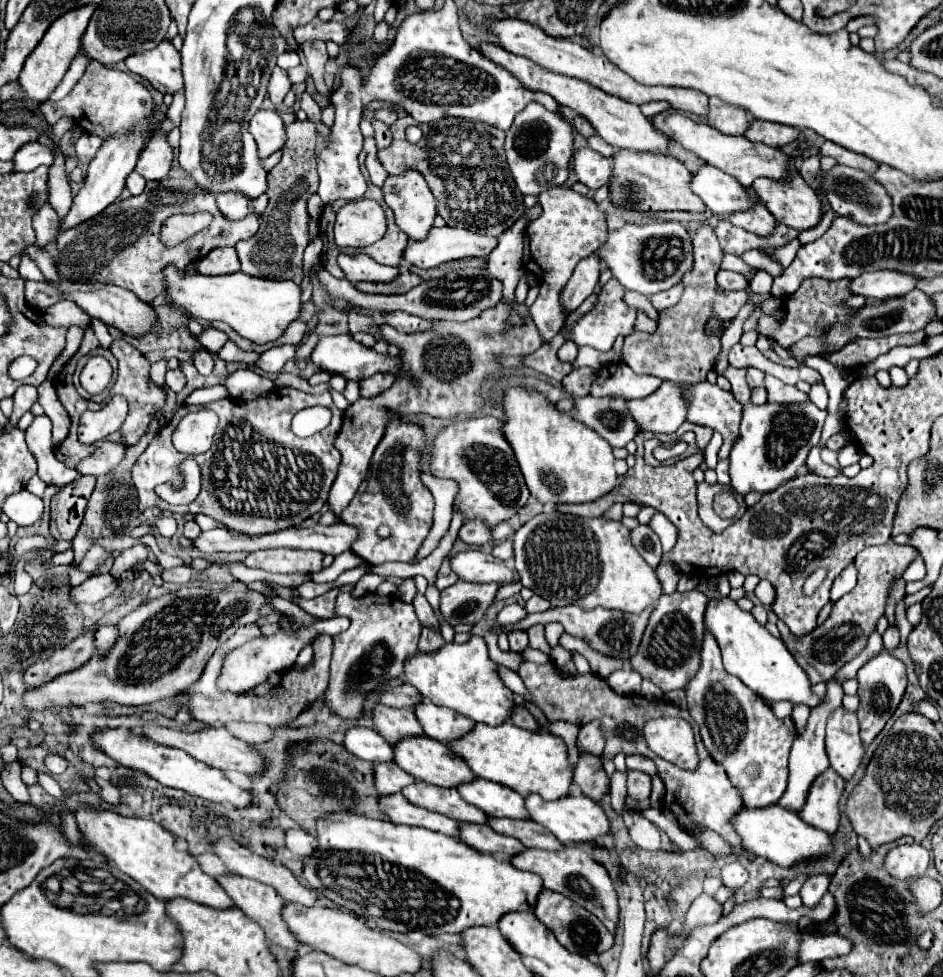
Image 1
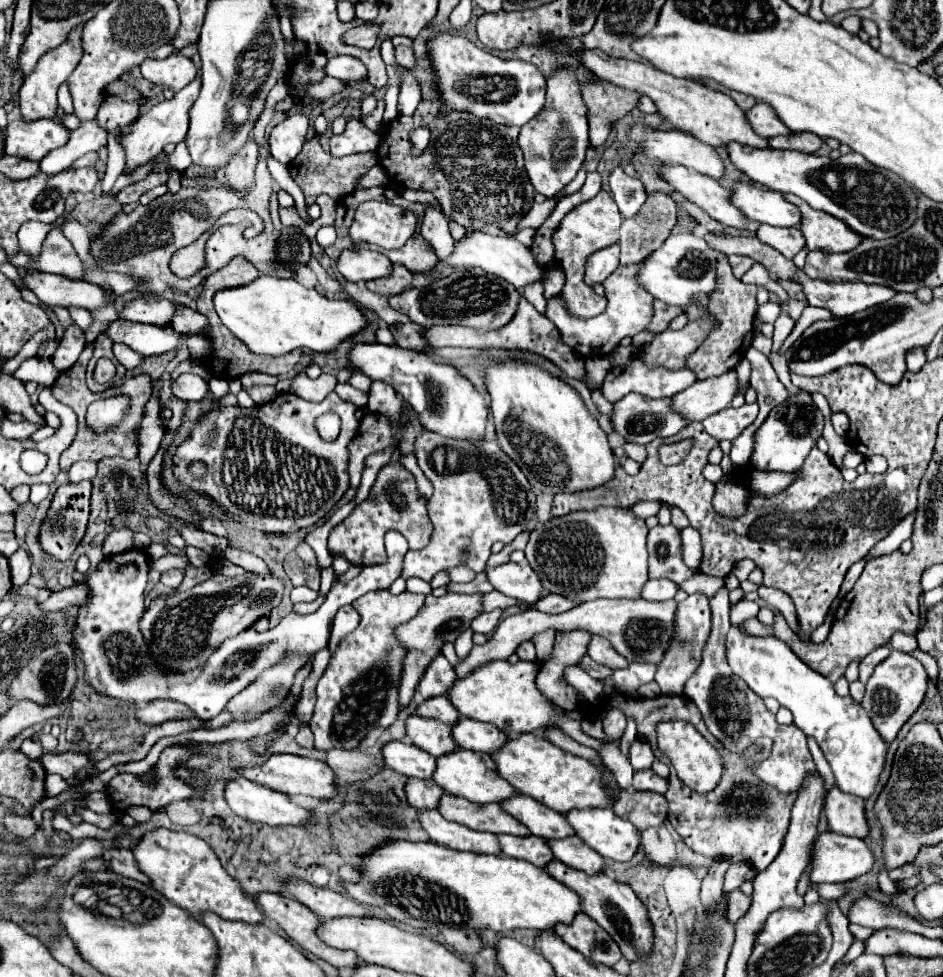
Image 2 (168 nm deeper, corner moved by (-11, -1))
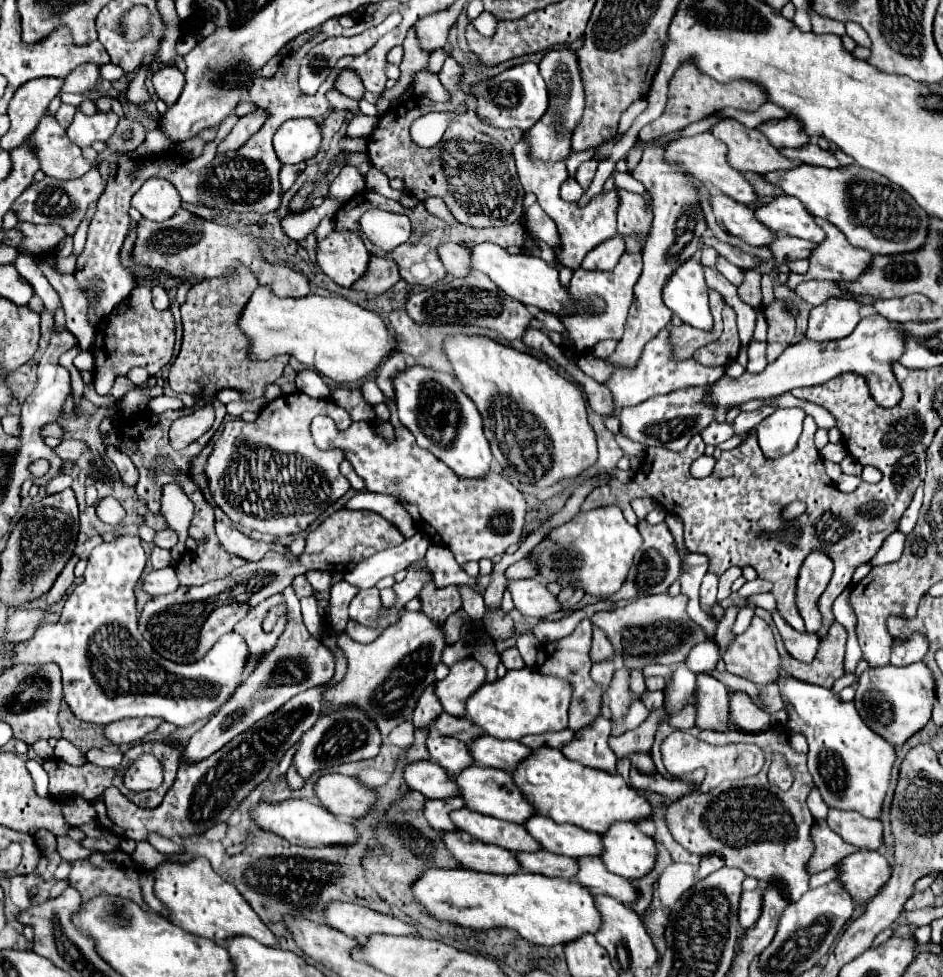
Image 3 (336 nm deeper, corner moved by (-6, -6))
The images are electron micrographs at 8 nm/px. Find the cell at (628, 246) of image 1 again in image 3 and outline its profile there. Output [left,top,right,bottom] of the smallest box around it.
[663,259,713,331]

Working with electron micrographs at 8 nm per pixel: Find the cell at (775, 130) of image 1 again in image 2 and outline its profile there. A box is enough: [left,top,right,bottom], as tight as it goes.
[768,132,822,154]

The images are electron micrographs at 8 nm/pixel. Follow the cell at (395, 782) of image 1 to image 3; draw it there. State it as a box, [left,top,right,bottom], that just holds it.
[425,797,465,833]

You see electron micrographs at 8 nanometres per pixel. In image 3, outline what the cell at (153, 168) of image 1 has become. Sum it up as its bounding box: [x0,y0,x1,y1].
[133,177,181,221]

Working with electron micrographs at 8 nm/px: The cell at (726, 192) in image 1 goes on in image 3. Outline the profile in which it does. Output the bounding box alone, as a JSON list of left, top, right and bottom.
[755,197,825,243]

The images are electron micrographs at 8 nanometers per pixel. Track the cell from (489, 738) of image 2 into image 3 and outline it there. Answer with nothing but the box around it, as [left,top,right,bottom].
[469,735,533,773]

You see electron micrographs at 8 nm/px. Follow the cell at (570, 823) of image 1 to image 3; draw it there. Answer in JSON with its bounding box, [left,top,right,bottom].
[603,823,657,881]

